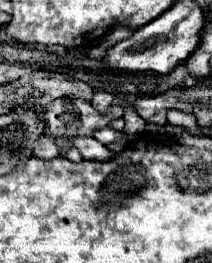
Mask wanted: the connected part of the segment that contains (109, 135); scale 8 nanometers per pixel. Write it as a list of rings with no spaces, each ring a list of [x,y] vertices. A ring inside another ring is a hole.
[[[109,125],[107,127],[103,127],[103,129],[97,129],[97,133],[93,135],[97,141],[101,141],[103,145],[111,145],[111,143],[115,143],[115,139],[117,139],[117,133],[115,133],[115,129],[111,129]]]

